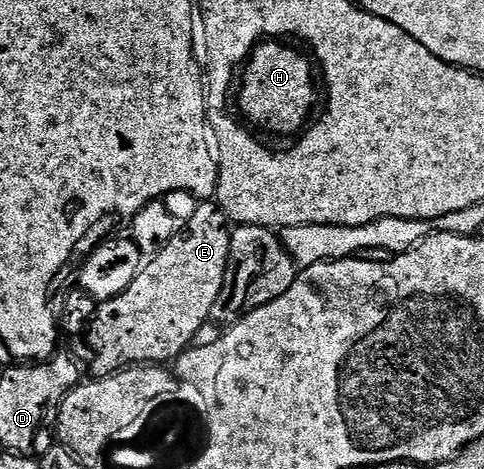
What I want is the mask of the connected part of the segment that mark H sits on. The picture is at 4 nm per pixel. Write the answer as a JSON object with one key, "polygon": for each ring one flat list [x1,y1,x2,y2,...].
{"polygon":[[262,40,253,47,243,66,245,75,242,78,240,75,239,78,241,91,237,94,237,102,241,105,242,115,240,114,240,117,250,127,256,128,258,131,266,130,269,134,293,134,292,136,297,136,306,129,307,123,314,117,313,109,316,106,318,109,317,90,319,94,319,78,315,73,314,59,304,49,301,49,302,51,296,50,295,47,288,46,288,44,293,45,285,40]]}

